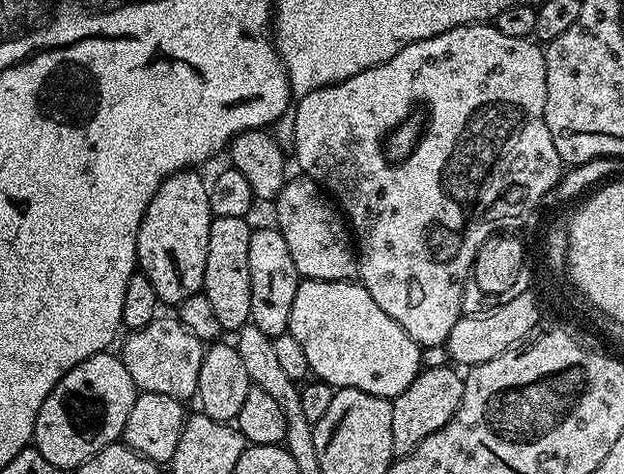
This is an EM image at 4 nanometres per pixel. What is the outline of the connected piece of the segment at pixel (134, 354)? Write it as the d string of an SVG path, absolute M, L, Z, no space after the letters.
M160 315L153 323L149 323L149 327L128 332L127 338L122 338L124 341L121 356L125 371L133 375L136 390L191 399L198 391L198 376L205 345L197 339L197 335L193 335L183 326L182 321L171 317Z

